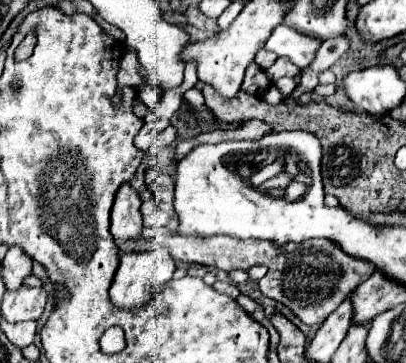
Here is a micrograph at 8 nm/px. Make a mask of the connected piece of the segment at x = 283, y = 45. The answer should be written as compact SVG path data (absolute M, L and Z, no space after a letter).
M280 24L274 28L266 48L276 52L278 56L288 56L298 68L308 68L320 44L322 44L320 38L306 38L304 34L298 34L294 28Z

